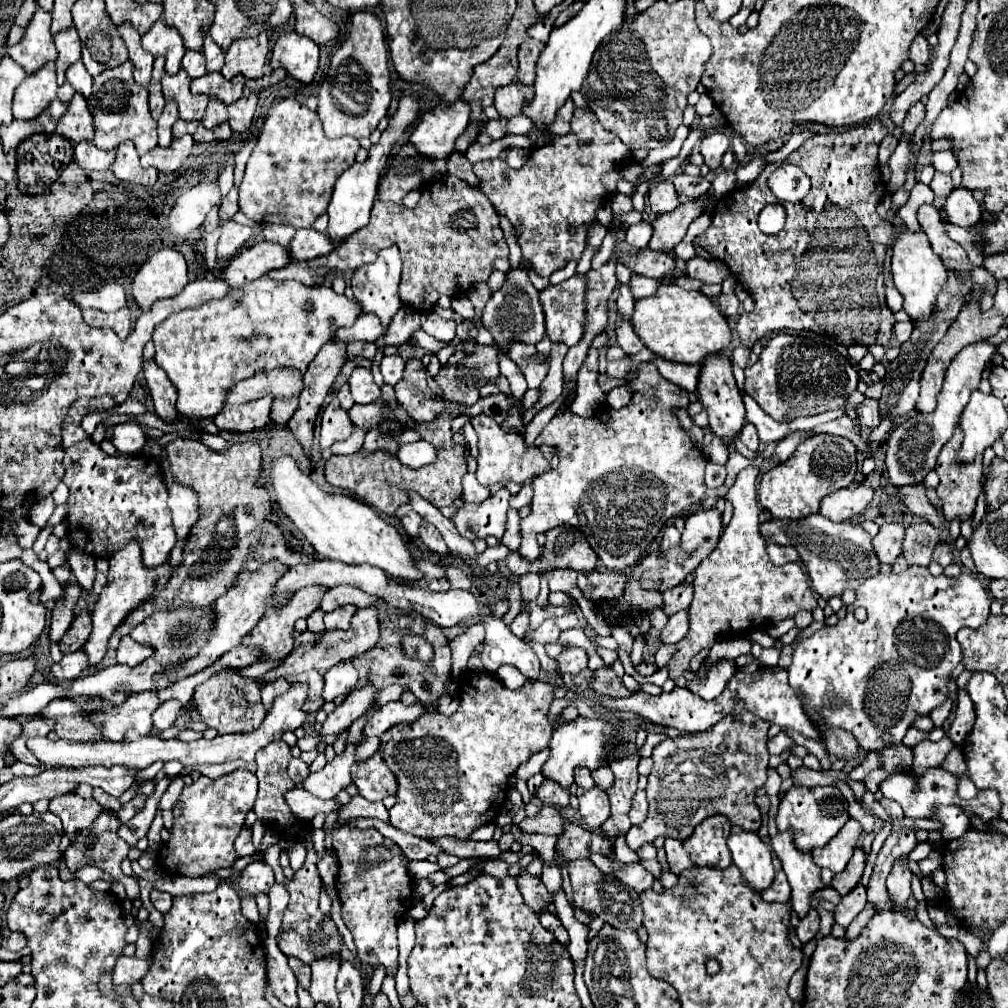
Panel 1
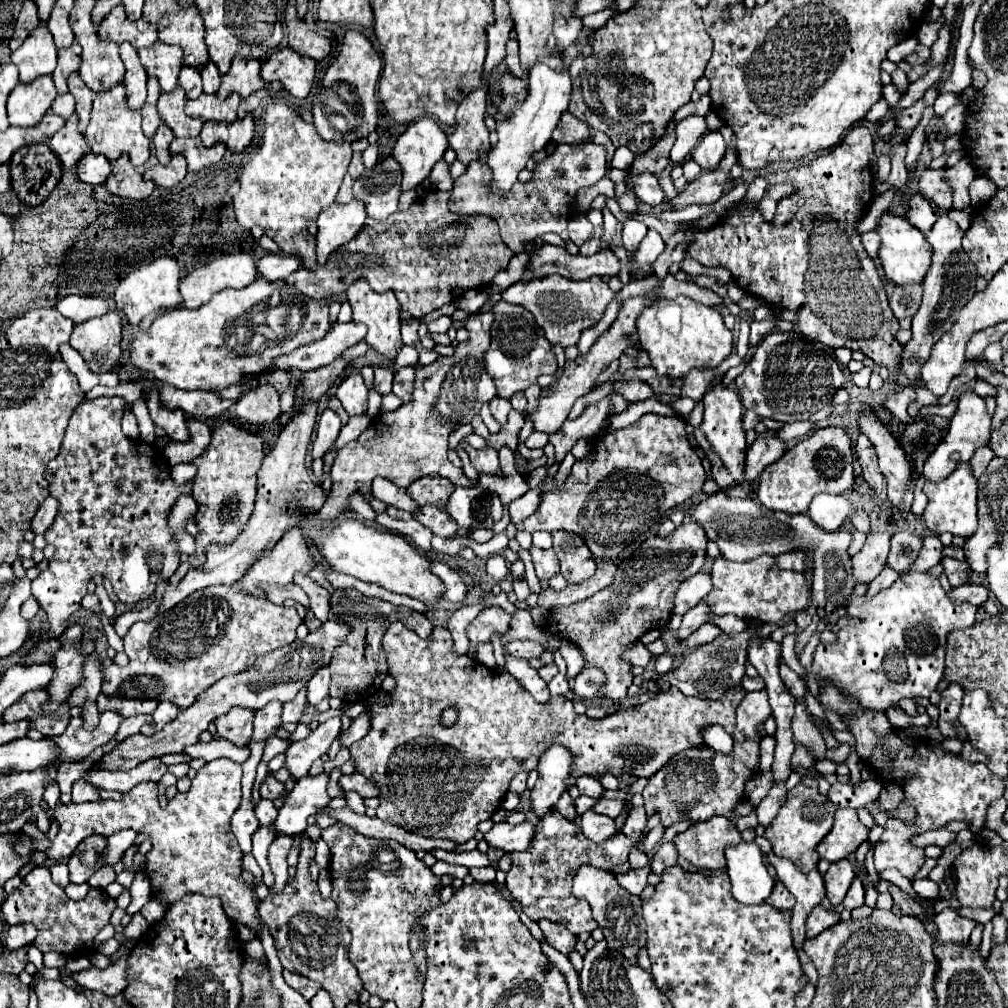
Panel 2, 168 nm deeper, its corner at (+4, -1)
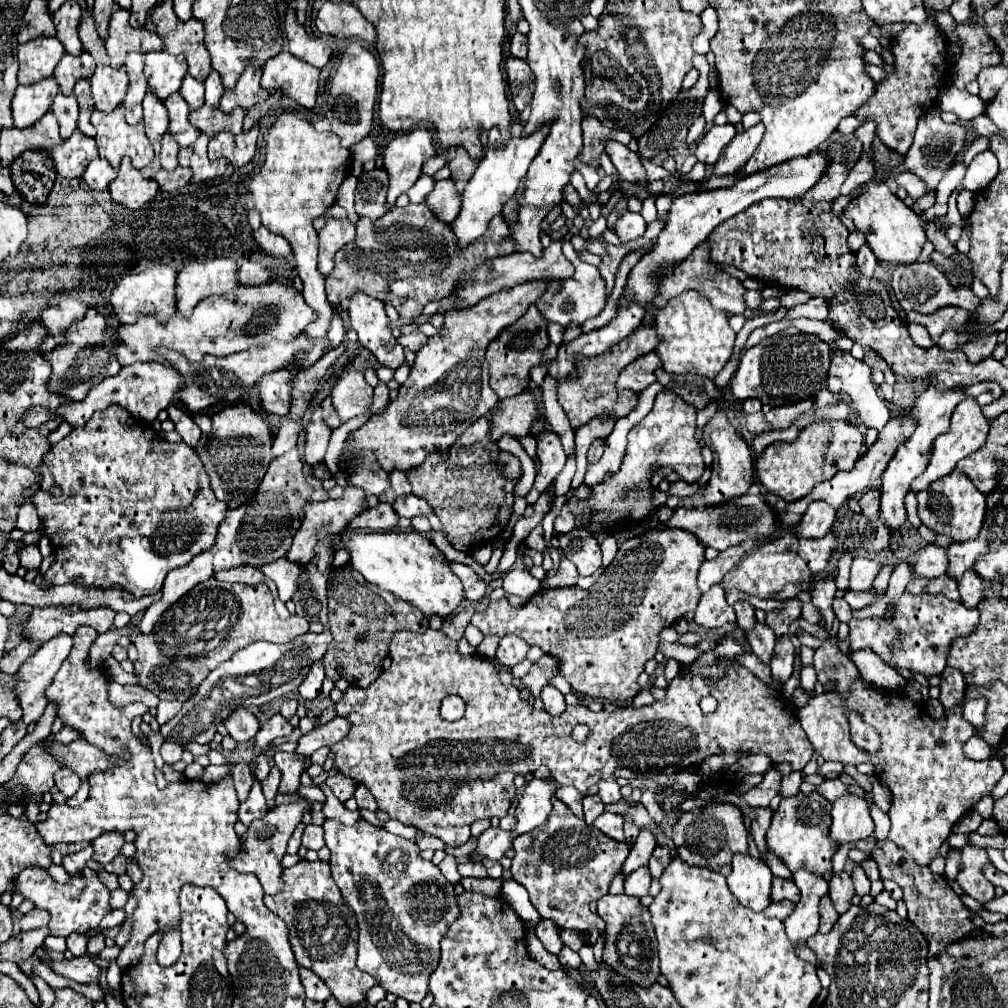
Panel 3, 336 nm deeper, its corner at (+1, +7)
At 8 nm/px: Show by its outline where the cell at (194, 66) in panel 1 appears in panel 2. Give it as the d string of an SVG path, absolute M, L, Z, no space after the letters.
M185 66L179 74L179 86L185 90L187 100L195 100L201 96L201 74L195 68Z

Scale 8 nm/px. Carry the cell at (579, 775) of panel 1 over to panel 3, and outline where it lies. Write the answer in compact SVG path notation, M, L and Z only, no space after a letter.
M600 780L598 782L598 796L602 798L604 804L616 802L620 798L620 786L616 782L608 782L608 780Z

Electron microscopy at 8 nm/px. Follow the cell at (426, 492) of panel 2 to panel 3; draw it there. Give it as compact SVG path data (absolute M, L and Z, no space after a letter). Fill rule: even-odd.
M482 416L458 436L448 458L434 454L418 468L406 472L412 494L428 500L444 524L448 542L462 552L470 552L474 546L494 538L494 532L502 532L510 516L518 478L504 478L502 472L506 464L500 463L500 452L498 444L490 440L490 418ZM452 468L456 468L456 472L452 472Z

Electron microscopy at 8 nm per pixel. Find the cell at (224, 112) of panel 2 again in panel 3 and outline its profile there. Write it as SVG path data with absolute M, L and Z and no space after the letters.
M204 104L202 108L190 112L190 122L208 136L222 132L222 130L238 134L238 132L242 132L242 120L244 120L242 108L234 108L230 114L226 114L218 106Z

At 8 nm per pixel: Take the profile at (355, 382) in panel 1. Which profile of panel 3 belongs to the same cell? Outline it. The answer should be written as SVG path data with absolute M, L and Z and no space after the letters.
M348 372L346 376L342 376L336 382L336 386L332 388L330 396L332 396L332 402L334 402L334 406L336 406L338 416L340 416L342 422L346 422L346 420L350 420L350 418L366 412L372 406L372 386L364 380L362 372Z

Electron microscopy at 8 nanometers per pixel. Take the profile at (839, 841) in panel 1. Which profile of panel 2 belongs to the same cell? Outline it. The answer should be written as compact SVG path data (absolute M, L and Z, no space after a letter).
M843 808L835 812L833 828L821 840L821 844L817 846L817 852L821 858L829 862L837 862L853 854L867 838L869 838L869 830L859 822L857 810Z

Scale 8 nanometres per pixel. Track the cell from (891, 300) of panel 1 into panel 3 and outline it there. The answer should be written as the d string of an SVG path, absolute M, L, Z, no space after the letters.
M916 262L916 264L908 264L908 266L898 266L892 272L890 286L892 286L892 292L898 298L900 306L906 312L914 310L920 314L930 314L930 312L936 312L938 308L948 306L948 304L964 308L964 310L978 306L978 298L974 296L974 292L970 288L960 288L960 290L952 288L948 284L948 280L942 276L942 272L938 268L934 268L934 264L930 264L930 262Z

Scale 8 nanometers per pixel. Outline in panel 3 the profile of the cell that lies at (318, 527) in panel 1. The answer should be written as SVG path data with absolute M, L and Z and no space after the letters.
M356 532L344 542L350 554L350 566L358 570L370 584L412 602L426 616L452 614L462 602L462 582L452 574L442 552L418 532Z

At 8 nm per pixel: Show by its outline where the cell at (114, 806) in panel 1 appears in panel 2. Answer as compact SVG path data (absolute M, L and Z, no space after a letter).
M83 780L73 782L71 802L91 802L91 800L99 800L99 794L95 792L95 788L91 788L91 784L83 784Z

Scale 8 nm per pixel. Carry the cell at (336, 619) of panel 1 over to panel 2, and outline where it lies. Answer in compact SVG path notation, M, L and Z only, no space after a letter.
M297 572L297 574L295 574L293 584L301 586L301 588L305 590L305 594L309 596L309 606L311 606L311 610L315 612L315 616L317 616L321 622L325 622L325 620L331 616L331 606L329 606L331 594L329 594L325 588L321 588L315 580L311 580L307 574L303 574L303 572Z

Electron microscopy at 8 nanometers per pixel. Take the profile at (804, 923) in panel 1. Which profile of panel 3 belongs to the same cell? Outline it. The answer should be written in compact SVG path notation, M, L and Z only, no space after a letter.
M824 896L824 898L820 900L820 928L818 928L818 932L820 932L820 934L830 932L830 930L832 930L832 926L836 924L838 916L840 916L840 914L834 910L834 906L832 906L830 898L828 898L828 896Z

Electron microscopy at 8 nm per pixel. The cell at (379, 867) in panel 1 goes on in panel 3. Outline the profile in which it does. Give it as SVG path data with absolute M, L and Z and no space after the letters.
M326 820L322 828L332 852L332 878L358 920L358 968L374 976L390 994L422 1002L430 972L440 960L440 940L458 916L452 884L438 866L420 856L412 840L366 822L344 826L338 820Z

